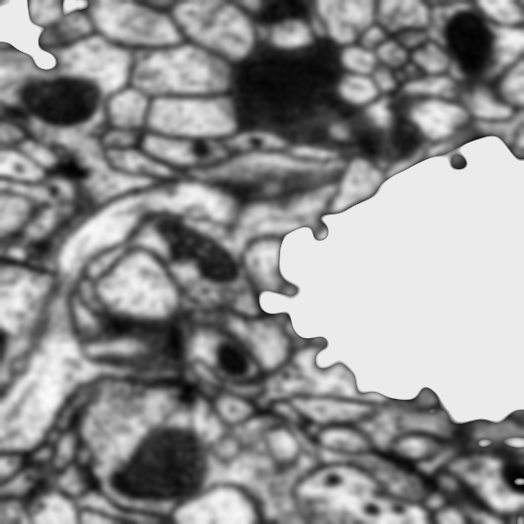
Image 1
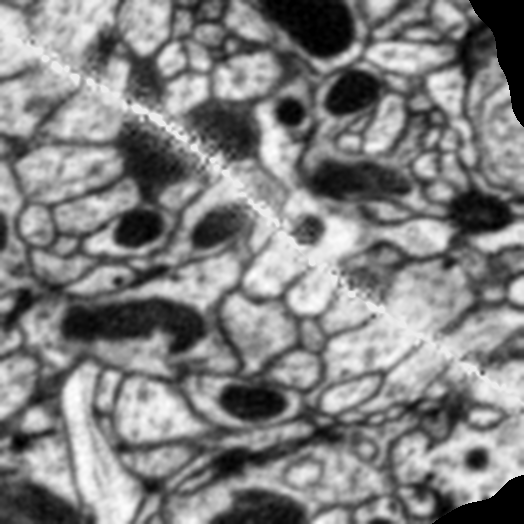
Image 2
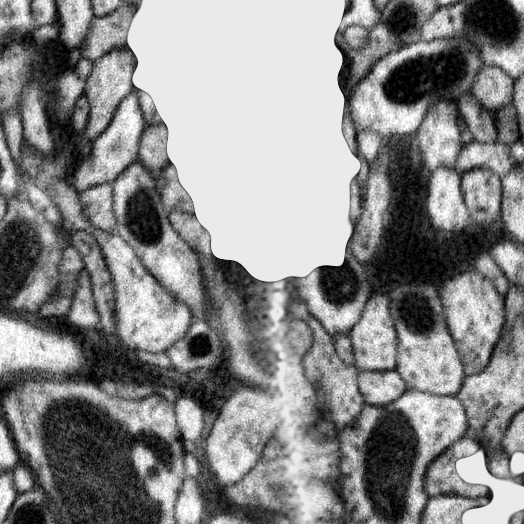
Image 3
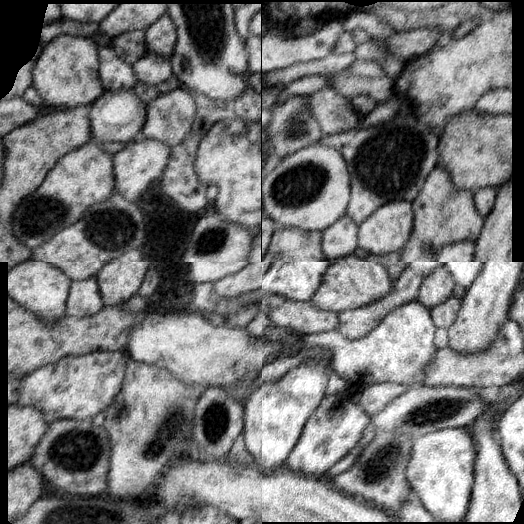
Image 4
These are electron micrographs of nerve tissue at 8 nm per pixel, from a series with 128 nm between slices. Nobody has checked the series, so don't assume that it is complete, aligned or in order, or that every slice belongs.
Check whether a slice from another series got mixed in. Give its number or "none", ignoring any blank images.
none

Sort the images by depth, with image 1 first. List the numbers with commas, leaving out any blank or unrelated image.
1, 2, 3, 4

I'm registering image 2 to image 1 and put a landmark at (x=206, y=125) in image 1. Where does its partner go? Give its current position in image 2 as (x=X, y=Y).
(x=115, y=205)

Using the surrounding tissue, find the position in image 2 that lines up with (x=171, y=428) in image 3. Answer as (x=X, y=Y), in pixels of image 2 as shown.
(x=34, y=452)

